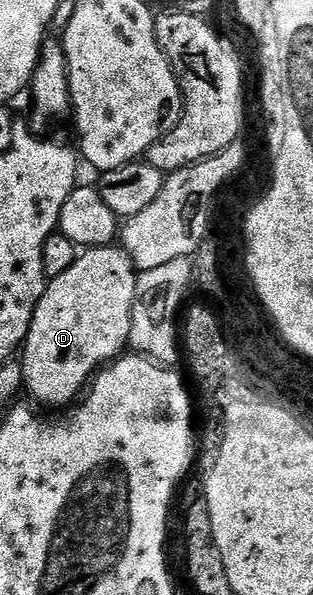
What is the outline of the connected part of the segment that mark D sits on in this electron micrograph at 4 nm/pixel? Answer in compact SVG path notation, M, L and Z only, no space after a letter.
M105 247L83 250L70 271L62 271L62 275L45 284L44 294L34 311L28 337L22 346L24 388L37 406L49 405L52 411L71 406L85 392L92 378L129 348L137 276L137 270L132 268L132 261L123 249Z

